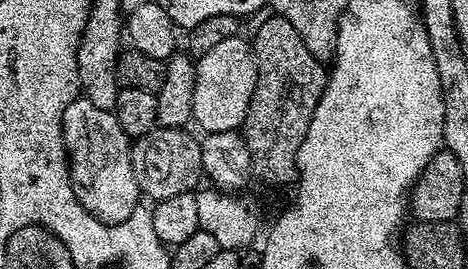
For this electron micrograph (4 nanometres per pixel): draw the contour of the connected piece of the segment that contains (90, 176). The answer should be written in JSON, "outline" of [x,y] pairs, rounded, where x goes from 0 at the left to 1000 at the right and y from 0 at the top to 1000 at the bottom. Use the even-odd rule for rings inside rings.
{"outline":[[[184,364],[154,372],[135,428],[135,539],[143,546],[152,688],[173,766],[226,833],[274,818],[299,770],[301,717],[293,662],[284,662],[276,509],[259,483],[244,413],[216,409]]]}

